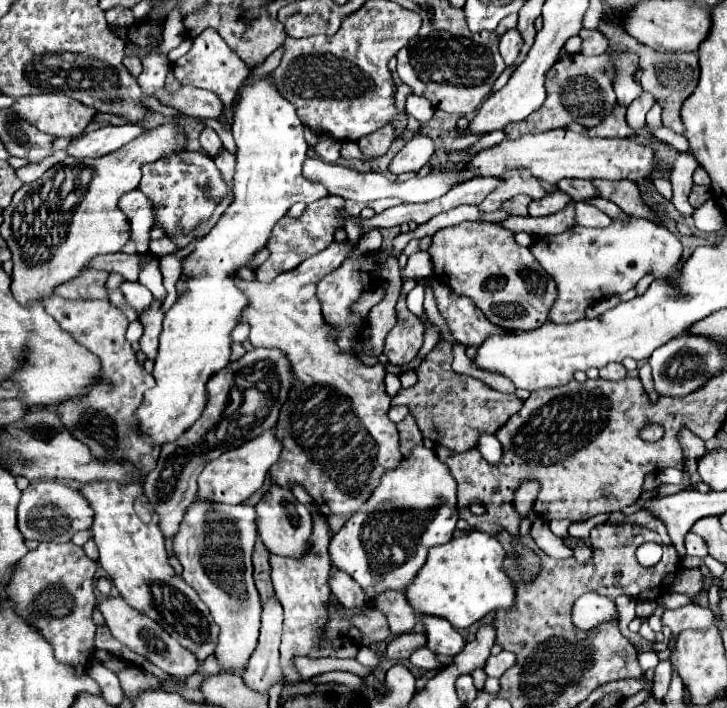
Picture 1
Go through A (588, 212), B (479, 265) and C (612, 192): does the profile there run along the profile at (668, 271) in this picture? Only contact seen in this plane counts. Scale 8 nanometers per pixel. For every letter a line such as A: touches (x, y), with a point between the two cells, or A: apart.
A: touches (594, 226)
B: touches (549, 275)
C: touches (644, 217)

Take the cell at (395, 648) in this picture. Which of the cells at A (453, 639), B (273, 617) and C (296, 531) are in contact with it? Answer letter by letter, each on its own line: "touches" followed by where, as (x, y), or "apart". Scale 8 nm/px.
A: touches (426, 637)
B: apart
C: apart

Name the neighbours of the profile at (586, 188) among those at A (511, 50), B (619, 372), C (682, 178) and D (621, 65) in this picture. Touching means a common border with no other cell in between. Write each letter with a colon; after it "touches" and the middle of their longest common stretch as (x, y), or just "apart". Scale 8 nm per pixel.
A: apart
B: apart
C: apart
D: apart

